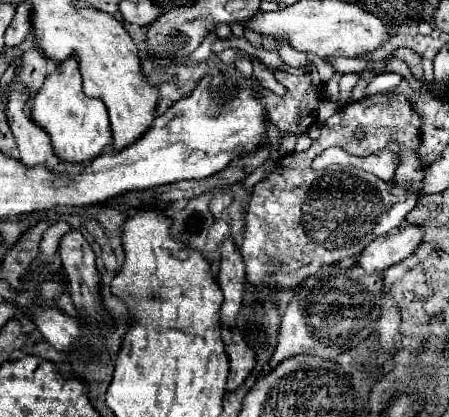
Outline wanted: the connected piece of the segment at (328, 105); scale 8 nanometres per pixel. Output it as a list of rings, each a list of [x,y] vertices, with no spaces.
[[[323,99],[321,101],[321,105],[319,106],[318,113],[318,122],[325,123],[328,118],[334,115],[339,110],[339,106],[337,103],[331,102],[327,99]]]

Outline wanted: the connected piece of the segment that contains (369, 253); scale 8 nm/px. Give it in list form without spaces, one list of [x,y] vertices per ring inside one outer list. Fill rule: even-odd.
[[[407,225],[397,229],[397,233],[387,233],[377,237],[359,257],[359,267],[367,273],[381,273],[391,265],[407,259],[421,243],[423,231],[419,225]]]

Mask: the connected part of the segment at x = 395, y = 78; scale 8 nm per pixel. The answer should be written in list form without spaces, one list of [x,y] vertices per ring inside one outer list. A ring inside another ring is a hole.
[[[383,73],[383,75],[377,75],[377,77],[371,79],[371,83],[369,83],[369,95],[389,93],[389,91],[393,91],[401,81],[403,81],[403,75],[399,75],[399,73]]]

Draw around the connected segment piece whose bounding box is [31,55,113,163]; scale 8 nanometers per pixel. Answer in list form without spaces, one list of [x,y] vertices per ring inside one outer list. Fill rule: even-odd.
[[[73,55],[63,63],[59,63],[51,75],[47,75],[43,87],[33,99],[31,115],[39,125],[43,125],[43,129],[47,129],[55,145],[55,153],[63,161],[69,163],[91,161],[113,143],[107,107],[101,99],[91,99],[83,93],[79,65]]]

